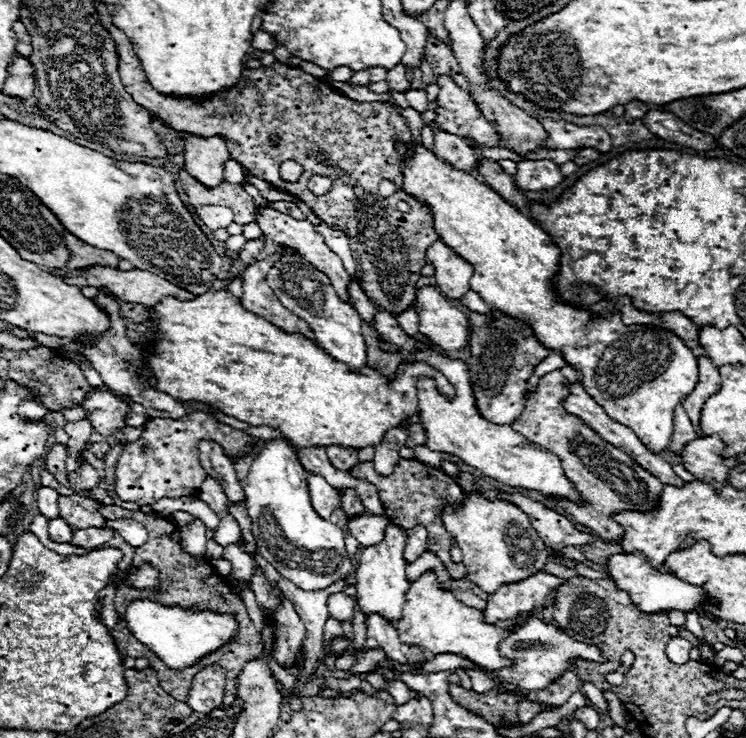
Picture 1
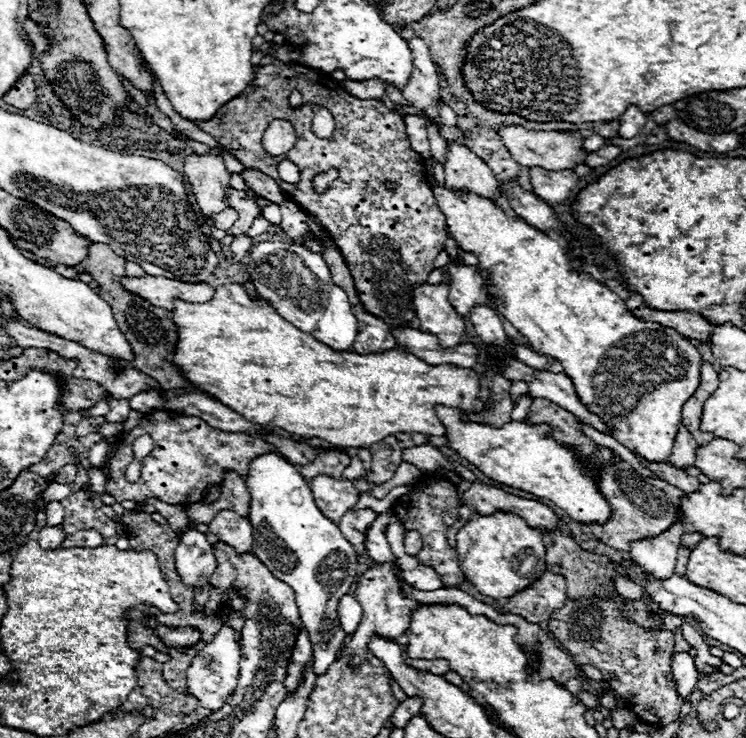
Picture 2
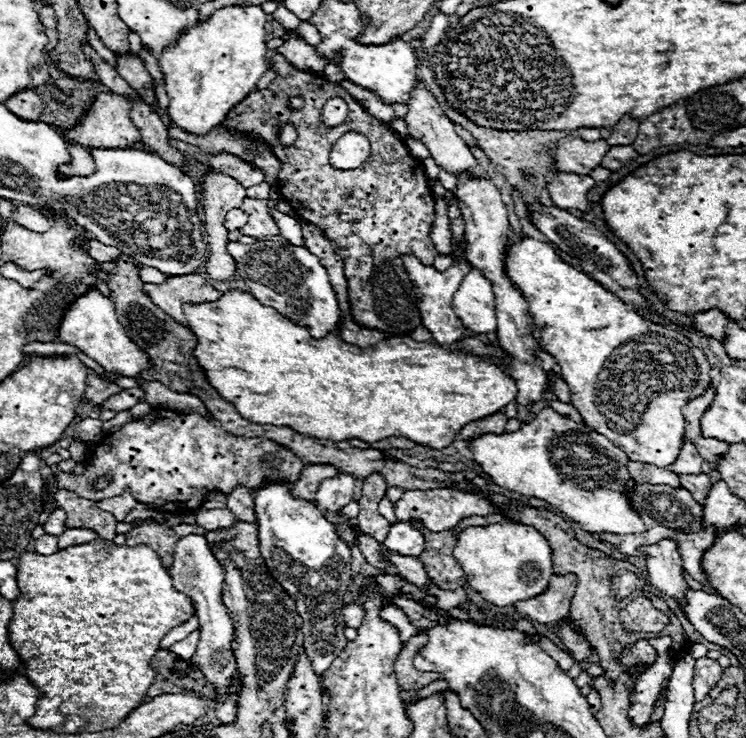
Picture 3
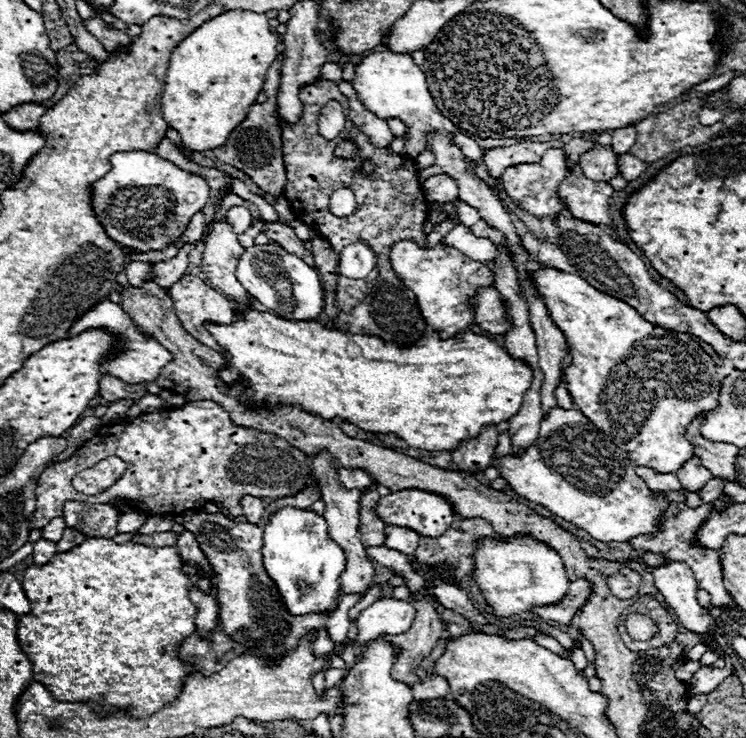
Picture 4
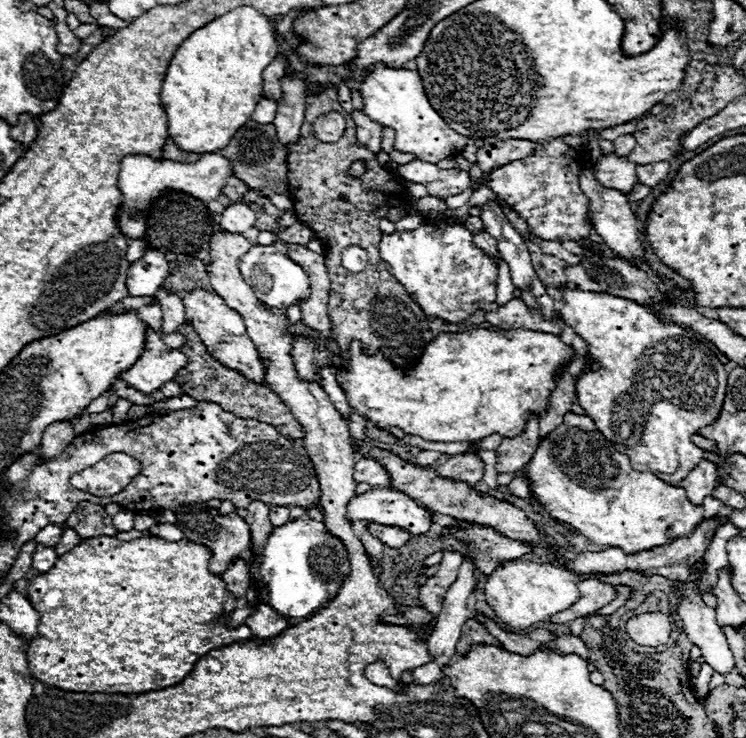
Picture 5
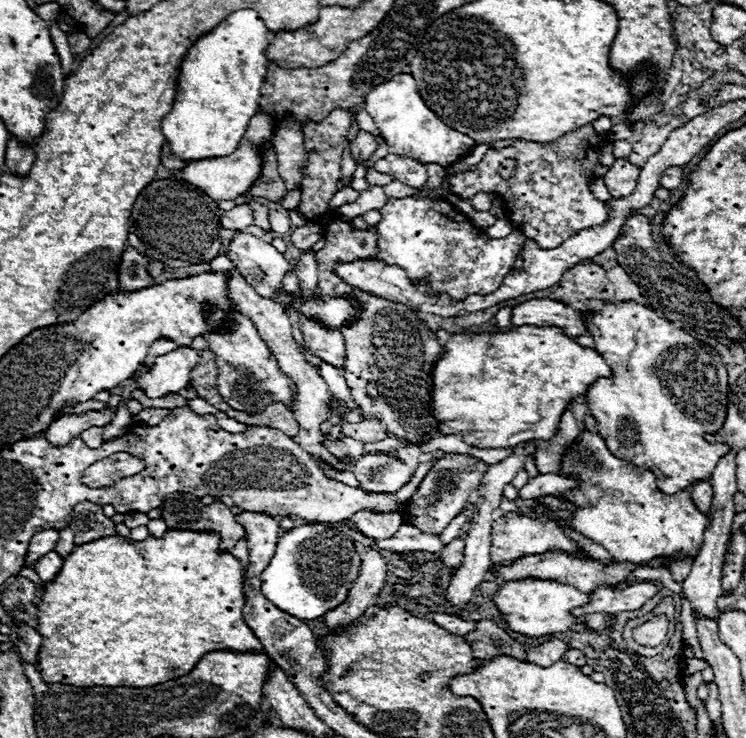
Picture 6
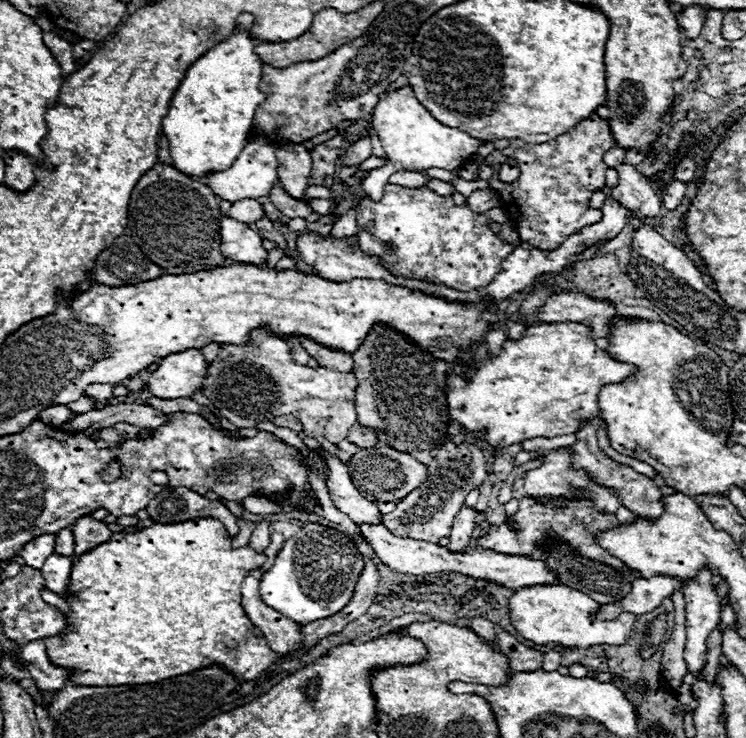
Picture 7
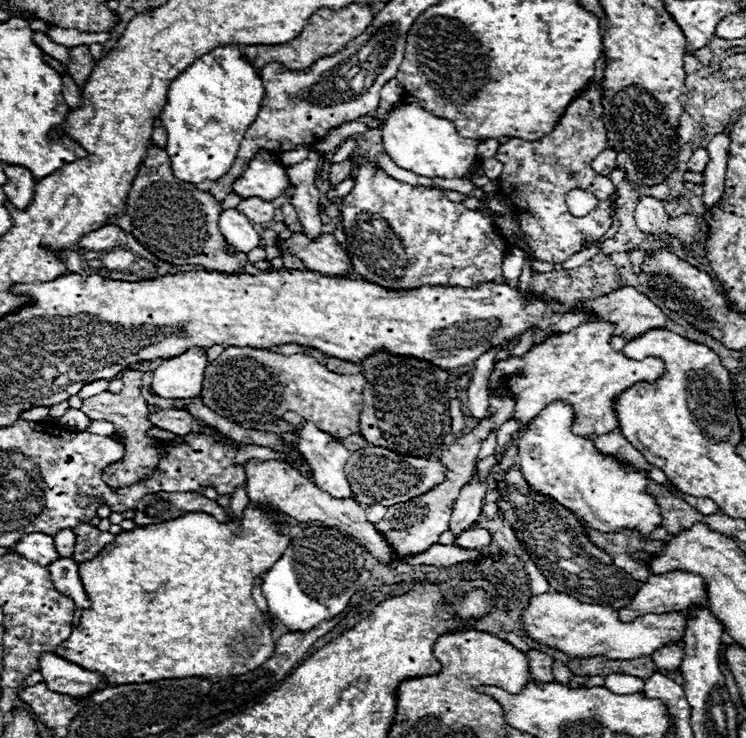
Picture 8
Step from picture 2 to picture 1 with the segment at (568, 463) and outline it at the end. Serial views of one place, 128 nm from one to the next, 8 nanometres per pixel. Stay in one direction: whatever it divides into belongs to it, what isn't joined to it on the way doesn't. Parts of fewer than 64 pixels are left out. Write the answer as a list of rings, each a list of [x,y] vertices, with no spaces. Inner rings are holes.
[[[420,344],[418,352],[406,356],[406,362],[426,362],[434,370],[444,372],[448,376],[448,382],[456,386],[456,394],[452,398],[440,394],[436,390],[434,378],[420,376],[416,380],[416,394],[418,394],[418,412],[420,412],[420,424],[426,430],[426,446],[434,452],[448,452],[456,454],[466,464],[482,470],[486,476],[508,484],[508,486],[522,486],[528,490],[536,490],[546,496],[558,496],[558,498],[570,498],[578,500],[578,494],[574,486],[568,482],[562,470],[562,462],[556,454],[548,452],[546,448],[540,448],[538,444],[528,442],[522,434],[512,430],[510,426],[488,422],[476,408],[476,398],[472,392],[470,376],[468,376],[468,364],[464,360],[456,360],[450,356],[442,356],[434,352],[432,348]]]

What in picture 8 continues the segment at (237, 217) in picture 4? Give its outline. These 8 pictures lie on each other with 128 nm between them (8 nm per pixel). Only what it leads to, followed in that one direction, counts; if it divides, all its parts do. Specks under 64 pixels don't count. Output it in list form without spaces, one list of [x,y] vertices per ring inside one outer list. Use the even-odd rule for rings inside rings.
[[[246,198],[236,206],[236,210],[240,210],[244,216],[248,216],[248,220],[252,220],[256,224],[264,224],[274,218],[272,202],[266,202],[260,198]]]

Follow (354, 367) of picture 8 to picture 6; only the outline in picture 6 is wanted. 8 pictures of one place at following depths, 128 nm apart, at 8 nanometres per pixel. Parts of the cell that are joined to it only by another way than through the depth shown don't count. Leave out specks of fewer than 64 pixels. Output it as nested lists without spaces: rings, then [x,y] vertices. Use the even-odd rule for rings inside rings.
[[[300,316],[300,330],[312,354],[330,362],[332,366],[344,364],[344,340],[338,328],[326,328],[318,320]]]

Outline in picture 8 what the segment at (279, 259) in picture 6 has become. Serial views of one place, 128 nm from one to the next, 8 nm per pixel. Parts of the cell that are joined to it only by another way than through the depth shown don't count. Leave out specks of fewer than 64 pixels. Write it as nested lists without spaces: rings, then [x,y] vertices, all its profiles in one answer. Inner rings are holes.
[[[228,208],[222,210],[220,214],[220,232],[228,242],[230,252],[250,252],[252,248],[256,248],[260,244],[260,236],[256,234],[256,230],[252,228],[250,220],[238,212],[236,208]]]

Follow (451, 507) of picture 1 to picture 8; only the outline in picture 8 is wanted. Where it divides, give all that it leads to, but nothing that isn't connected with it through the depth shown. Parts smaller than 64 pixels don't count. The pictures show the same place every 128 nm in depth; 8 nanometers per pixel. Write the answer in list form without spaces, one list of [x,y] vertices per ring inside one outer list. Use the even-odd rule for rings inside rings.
[[[544,592],[540,596],[530,596],[526,608],[522,610],[522,630],[528,638],[546,644],[550,648],[574,656],[596,656],[604,654],[610,660],[640,658],[642,654],[652,654],[654,650],[678,642],[686,628],[686,616],[680,612],[666,614],[646,614],[632,622],[620,622],[618,612],[608,606],[578,602],[566,592]]]

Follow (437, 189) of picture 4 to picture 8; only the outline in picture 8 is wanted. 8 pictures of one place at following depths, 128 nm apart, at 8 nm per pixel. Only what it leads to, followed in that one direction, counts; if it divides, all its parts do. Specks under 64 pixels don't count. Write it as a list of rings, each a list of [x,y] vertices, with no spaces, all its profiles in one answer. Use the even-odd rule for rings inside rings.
[[[592,82],[590,88],[574,98],[558,126],[548,136],[536,142],[510,138],[498,148],[494,158],[504,164],[504,174],[498,178],[500,194],[514,202],[518,224],[538,260],[554,264],[566,262],[572,254],[580,252],[586,242],[598,242],[610,230],[612,208],[608,196],[614,192],[614,184],[592,170],[592,160],[604,152],[606,146],[608,138],[602,122],[600,88]],[[574,188],[594,194],[600,200],[600,206],[584,218],[572,216],[564,198]]]

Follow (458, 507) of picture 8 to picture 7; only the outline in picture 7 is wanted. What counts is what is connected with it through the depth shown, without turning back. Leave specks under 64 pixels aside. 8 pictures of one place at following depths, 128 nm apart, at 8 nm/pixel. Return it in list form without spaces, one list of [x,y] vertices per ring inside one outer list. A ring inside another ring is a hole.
[[[462,508],[452,524],[448,550],[450,552],[464,552],[470,546],[470,540],[474,536],[474,528],[476,528],[476,512],[472,508]]]

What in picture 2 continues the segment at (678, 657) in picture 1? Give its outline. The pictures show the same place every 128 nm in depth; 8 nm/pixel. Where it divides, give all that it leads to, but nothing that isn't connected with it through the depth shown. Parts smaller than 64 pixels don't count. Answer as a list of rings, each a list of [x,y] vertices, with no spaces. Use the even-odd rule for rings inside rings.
[[[674,652],[672,654],[672,674],[678,682],[678,694],[688,696],[694,690],[698,680],[698,672],[694,666],[694,658],[688,652]]]

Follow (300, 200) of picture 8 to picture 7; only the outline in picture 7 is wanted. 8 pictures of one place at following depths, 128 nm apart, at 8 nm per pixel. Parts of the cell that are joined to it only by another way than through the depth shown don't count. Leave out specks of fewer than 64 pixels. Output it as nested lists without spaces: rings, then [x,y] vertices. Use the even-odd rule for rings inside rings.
[[[290,140],[276,142],[278,156],[278,178],[284,184],[284,190],[302,200],[304,190],[308,188],[308,176],[312,172],[312,158],[304,144],[294,144]]]

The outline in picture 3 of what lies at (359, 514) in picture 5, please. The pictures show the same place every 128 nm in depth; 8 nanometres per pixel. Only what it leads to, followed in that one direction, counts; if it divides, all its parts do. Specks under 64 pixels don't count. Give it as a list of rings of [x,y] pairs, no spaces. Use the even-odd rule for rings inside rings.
[[[434,488],[434,490],[408,490],[404,492],[402,500],[398,500],[394,504],[396,510],[396,518],[400,522],[408,522],[412,518],[420,518],[424,520],[424,524],[434,530],[434,532],[442,532],[442,530],[450,530],[454,528],[462,518],[466,516],[492,516],[492,514],[502,514],[502,508],[494,502],[490,502],[488,498],[476,494],[476,492],[460,492],[460,490],[452,490],[452,488]]]

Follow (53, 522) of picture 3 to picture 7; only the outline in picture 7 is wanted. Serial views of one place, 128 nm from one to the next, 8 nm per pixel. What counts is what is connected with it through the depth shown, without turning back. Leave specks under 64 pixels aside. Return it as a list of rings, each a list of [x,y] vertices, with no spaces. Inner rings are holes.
[[[42,534],[38,538],[32,538],[32,542],[28,542],[22,550],[20,556],[24,560],[24,564],[32,566],[32,564],[44,564],[44,560],[54,552],[54,534]]]

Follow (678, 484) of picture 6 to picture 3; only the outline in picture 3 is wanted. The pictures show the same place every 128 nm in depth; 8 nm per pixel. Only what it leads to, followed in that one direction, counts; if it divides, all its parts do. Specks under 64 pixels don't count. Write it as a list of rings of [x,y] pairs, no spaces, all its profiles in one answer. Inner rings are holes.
[[[528,236],[518,238],[518,242],[510,242],[504,256],[504,270],[508,280],[528,302],[528,314],[536,326],[532,336],[538,340],[538,346],[552,354],[562,366],[562,378],[570,386],[572,406],[580,412],[584,422],[596,432],[608,436],[608,440],[624,450],[630,460],[654,464],[658,468],[674,464],[684,440],[682,408],[688,400],[700,396],[710,384],[710,362],[704,352],[684,334],[644,320],[634,310],[628,310],[626,304],[602,284],[566,264],[550,242],[540,242]]]

